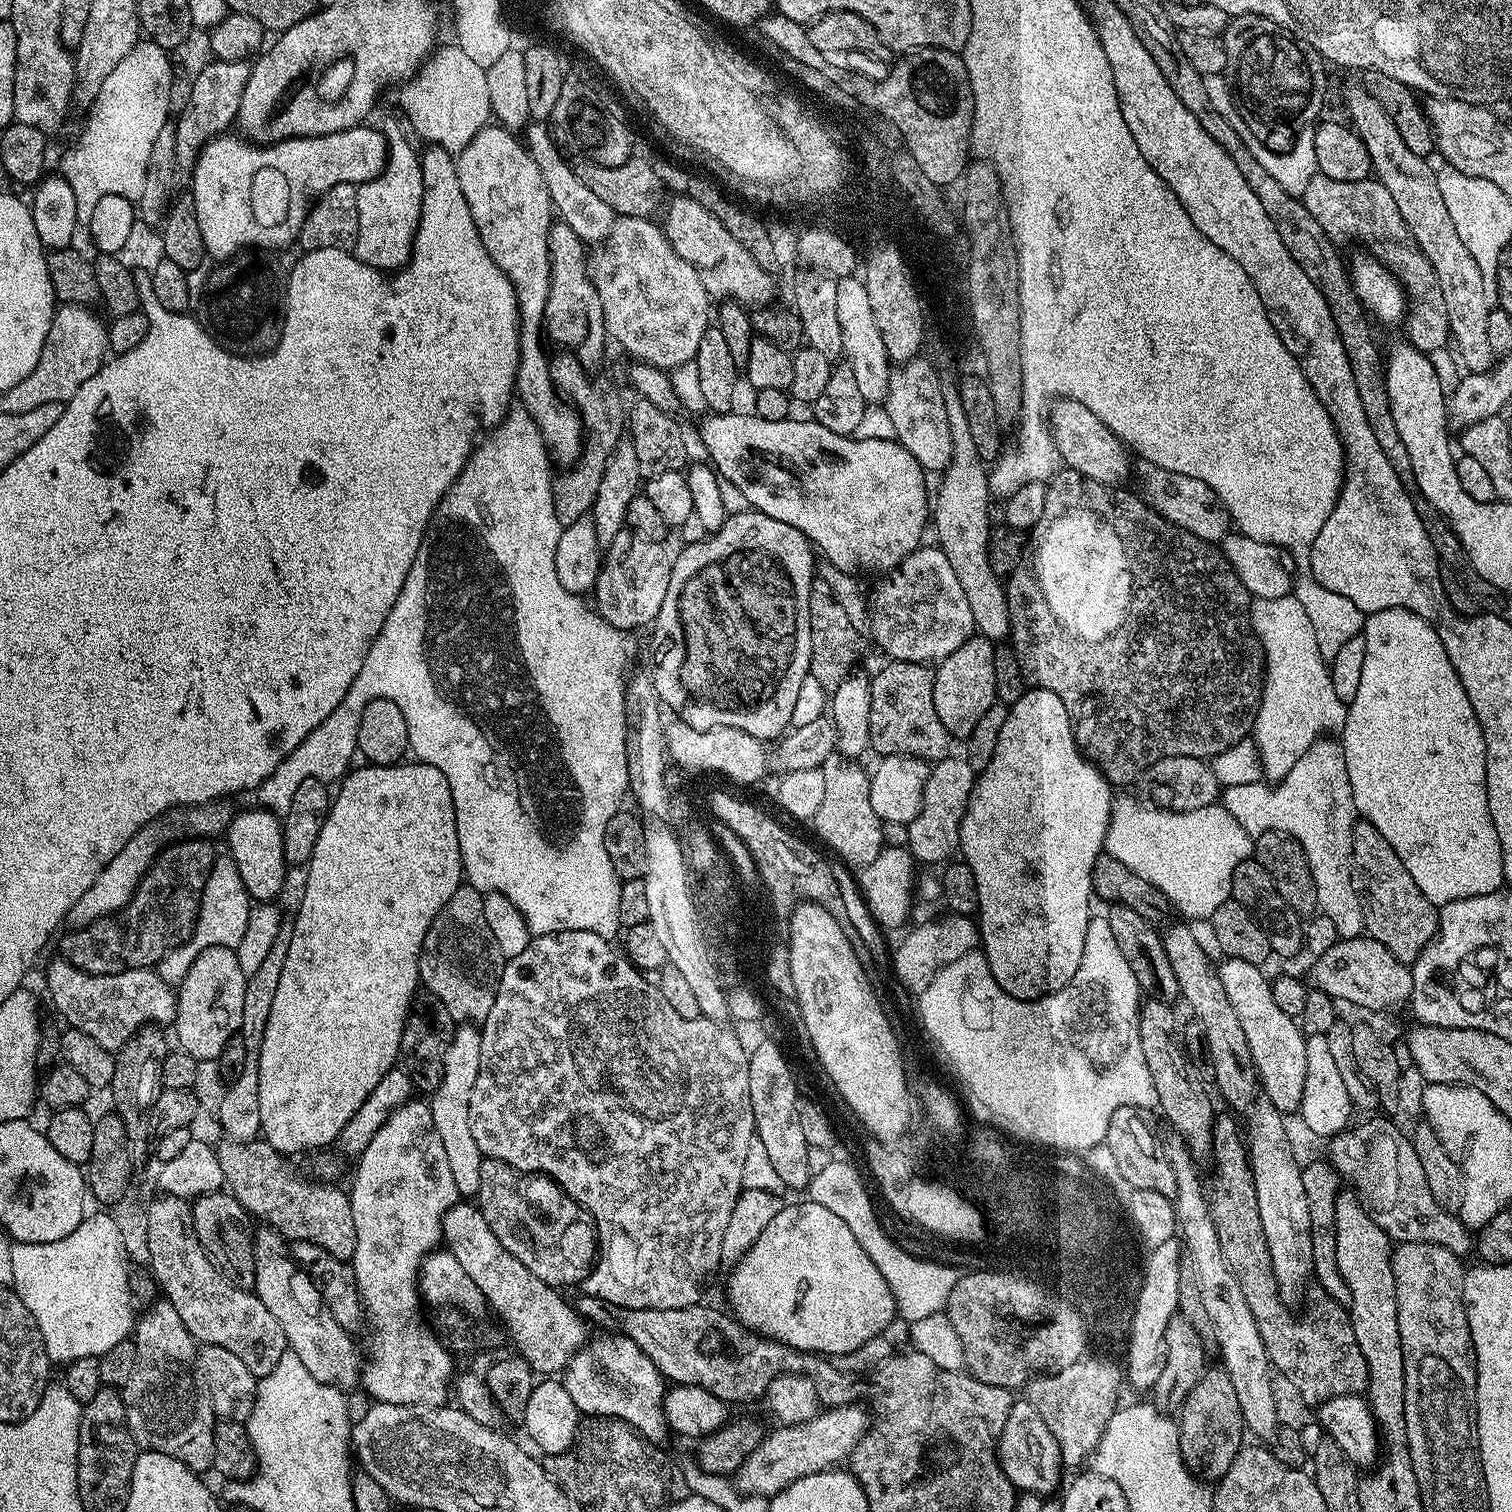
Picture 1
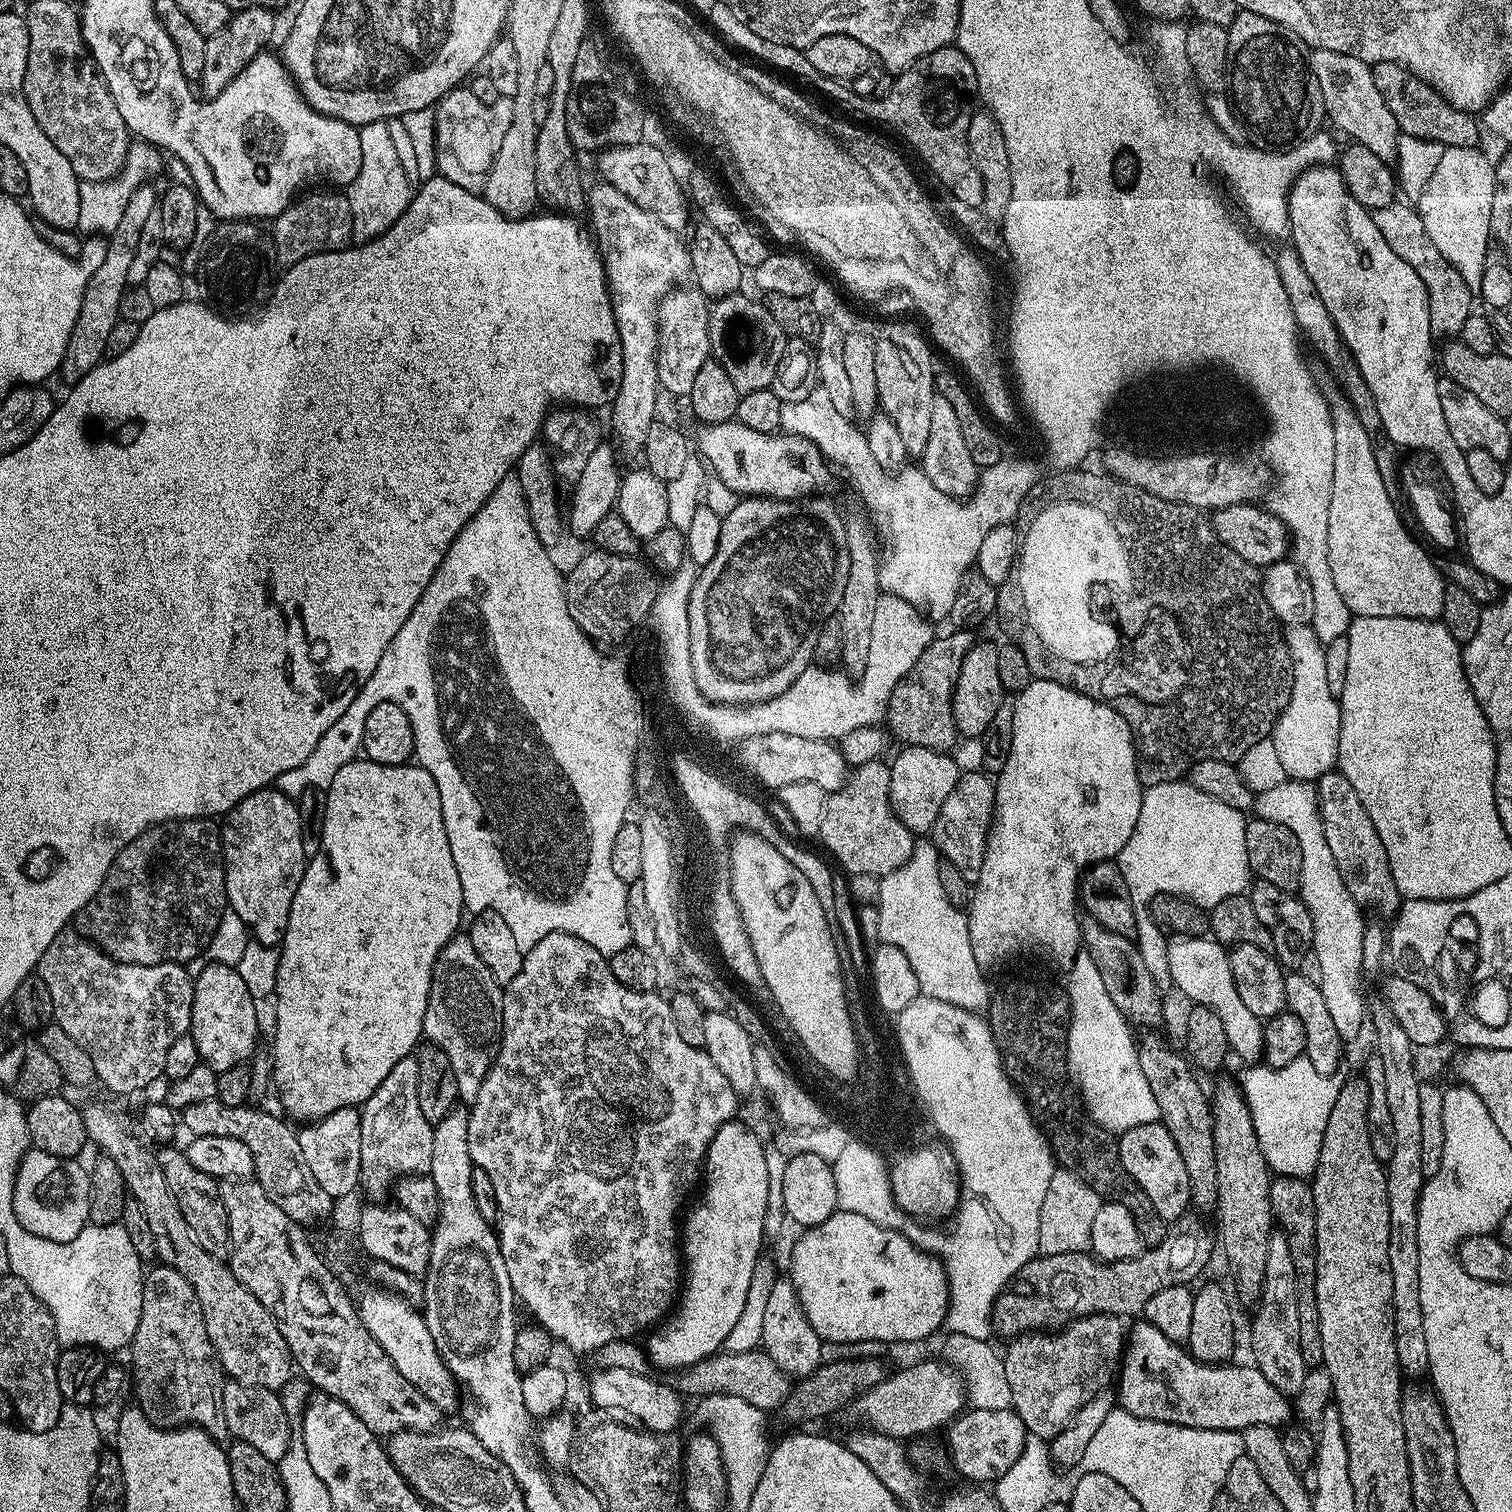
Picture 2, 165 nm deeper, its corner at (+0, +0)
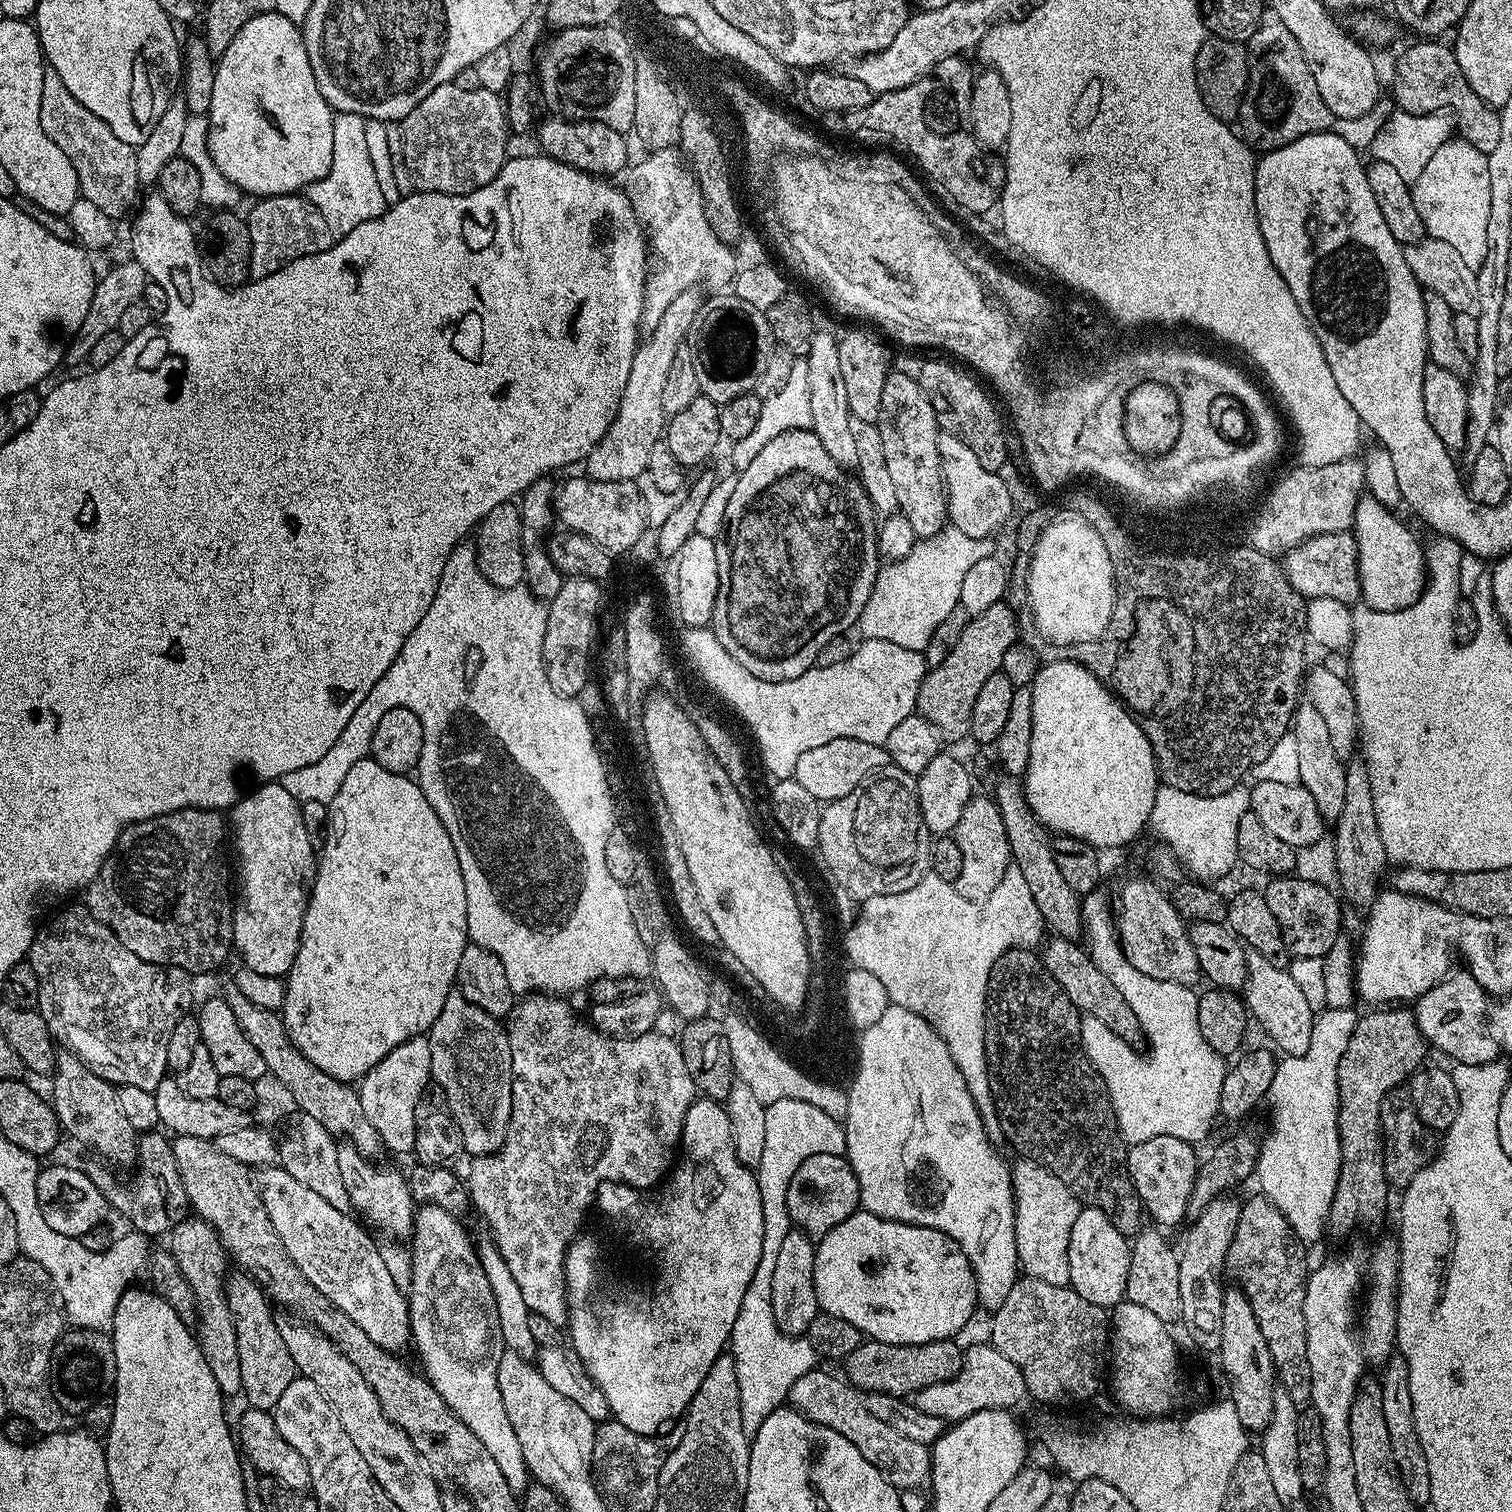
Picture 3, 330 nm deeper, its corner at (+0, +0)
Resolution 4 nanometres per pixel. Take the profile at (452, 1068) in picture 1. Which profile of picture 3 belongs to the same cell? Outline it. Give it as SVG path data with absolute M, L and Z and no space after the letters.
M434 1203L417 1207L414 1221L416 1245L410 1248L412 1286L408 1308L411 1339L420 1351L420 1360L424 1363L423 1375L432 1383L434 1390L438 1390L452 1413L466 1422L474 1434L478 1434L478 1442L490 1450L494 1462L498 1462L502 1474L506 1474L506 1482L510 1482L512 1489L520 1494L530 1483L530 1473L518 1434L514 1434L514 1426L510 1426L510 1417L506 1415L506 1406L502 1406L502 1394L498 1390L498 1362L502 1362L506 1351L502 1330L498 1326L498 1306L494 1302L494 1290L490 1290L490 1278L486 1278L486 1270L482 1270L477 1245L474 1240L472 1244L460 1220L457 1213L447 1212Z

